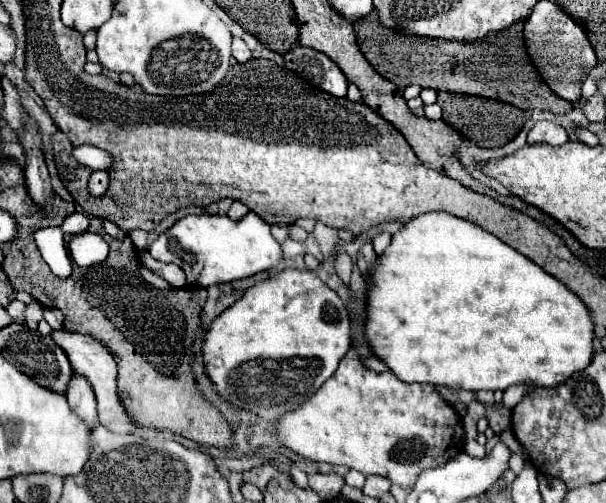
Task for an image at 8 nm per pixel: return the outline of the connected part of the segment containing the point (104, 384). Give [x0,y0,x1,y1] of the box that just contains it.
[51,329,139,433]

